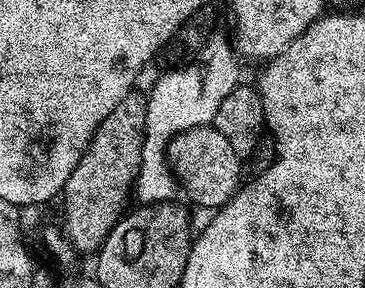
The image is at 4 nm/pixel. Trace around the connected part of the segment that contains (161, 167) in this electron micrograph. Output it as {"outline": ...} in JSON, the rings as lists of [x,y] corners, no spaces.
{"outline":[[[222,32],[211,35],[211,39],[201,48],[198,54],[190,62],[184,62],[182,66],[168,69],[168,74],[163,74],[155,82],[155,87],[147,94],[147,115],[145,116],[145,144],[141,152],[141,164],[139,175],[135,177],[135,189],[133,191],[136,199],[143,204],[162,204],[170,202],[177,194],[177,179],[171,172],[171,165],[167,163],[167,146],[178,134],[186,130],[192,130],[198,126],[206,126],[214,123],[217,116],[217,108],[221,108],[221,100],[233,92],[235,86],[240,85],[241,78],[235,75],[236,55],[233,53],[233,42]]]}

